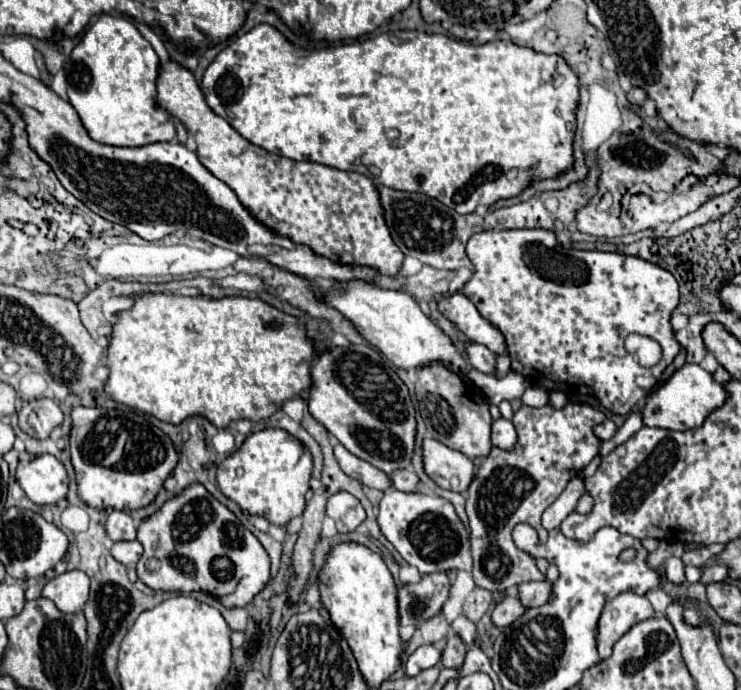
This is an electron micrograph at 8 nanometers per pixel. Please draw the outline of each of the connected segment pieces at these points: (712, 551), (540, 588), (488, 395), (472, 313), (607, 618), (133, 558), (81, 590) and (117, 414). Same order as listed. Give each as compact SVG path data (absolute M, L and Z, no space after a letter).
M709 545L709 547L701 547L701 549L693 549L693 551L685 551L681 561L685 565L695 565L695 567L703 567L707 563L707 559L711 559L713 555L717 555L725 545Z
M529 581L519 585L519 599L525 607L541 607L551 597L551 583L549 581Z
M469 369L469 377L473 379L475 387L483 391L483 397L491 405L499 405L501 401L513 401L515 397L521 397L529 385L529 381L521 377L521 373L513 373L513 371L509 371L505 377L493 377L493 375L477 373L477 369Z
M453 293L447 297L441 297L437 301L437 309L443 313L445 319L449 319L453 325L459 327L459 331L473 343L485 345L497 355L507 355L507 345L503 333L485 321L481 313L477 313L477 307L463 295L463 293Z
M621 593L615 599L607 601L603 607L603 613L597 623L597 651L599 657L609 657L613 643L631 629L631 625L653 617L653 607L647 601L647 597L635 595L635 593Z
M119 541L113 545L111 555L123 565L135 565L141 559L143 545L139 541Z
M67 571L51 579L41 595L51 599L63 613L77 613L89 599L89 577L83 571Z
M75 407L71 417L71 461L77 473L81 499L89 507L111 507L119 511L151 505L179 463L169 435L133 409Z

